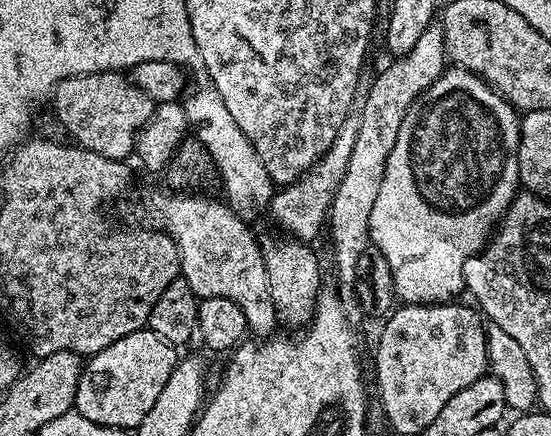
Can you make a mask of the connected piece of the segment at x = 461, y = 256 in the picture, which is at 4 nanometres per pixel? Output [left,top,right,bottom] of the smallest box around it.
[368,66,521,304]

